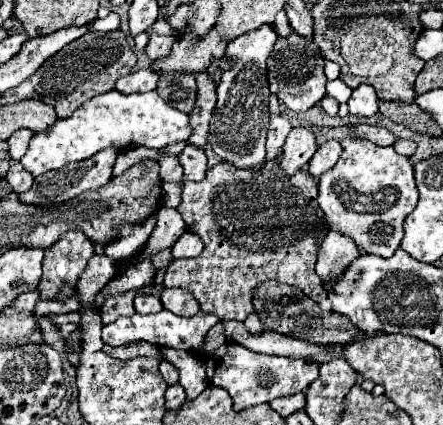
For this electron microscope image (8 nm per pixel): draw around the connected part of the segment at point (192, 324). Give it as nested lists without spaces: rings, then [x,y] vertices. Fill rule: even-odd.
[[[162,309],[154,315],[132,315],[132,317],[118,317],[114,323],[108,323],[102,328],[102,340],[113,347],[136,343],[136,341],[148,341],[158,347],[172,347],[172,349],[184,349],[184,351],[198,351],[206,339],[206,333],[212,325],[218,323],[218,317],[214,313],[196,313],[194,317],[180,317],[170,313],[168,309]]]

